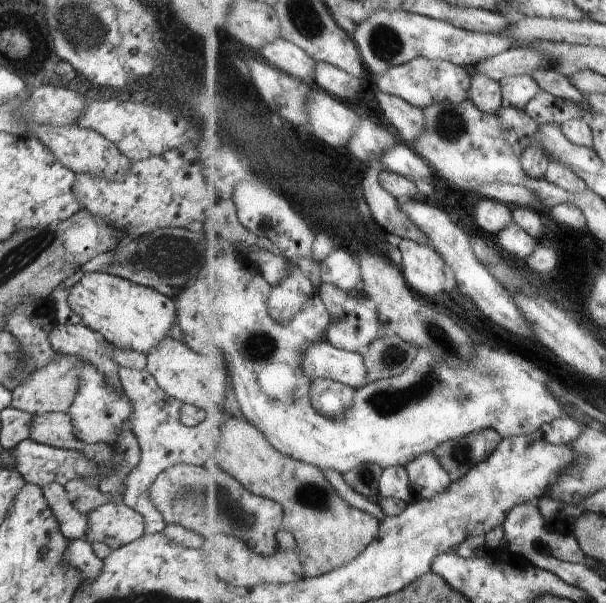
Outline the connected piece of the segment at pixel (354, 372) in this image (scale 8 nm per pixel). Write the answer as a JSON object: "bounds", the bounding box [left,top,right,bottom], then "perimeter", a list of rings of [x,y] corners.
{"bounds":[303,339,370,390],"perimeter":[[[329,339],[318,342],[307,351],[303,366],[308,382],[330,378],[358,390],[368,384],[367,377],[370,375],[364,352],[339,348]]]}

